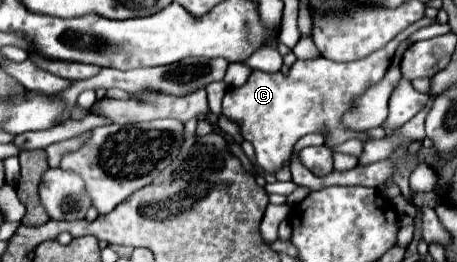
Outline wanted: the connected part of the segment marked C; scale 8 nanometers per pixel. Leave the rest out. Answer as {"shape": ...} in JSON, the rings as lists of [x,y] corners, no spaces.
{"shape":[[[420,19],[418,23],[410,25],[406,31],[396,35],[386,47],[374,51],[374,55],[368,55],[360,61],[350,63],[338,63],[330,61],[326,57],[316,57],[308,61],[296,61],[288,75],[284,73],[266,73],[254,69],[248,81],[240,87],[230,87],[224,95],[222,103],[222,115],[234,121],[240,127],[242,139],[250,141],[256,151],[256,163],[266,169],[268,173],[276,173],[282,163],[290,157],[290,149],[294,143],[308,133],[326,133],[326,145],[336,147],[342,145],[348,139],[360,139],[366,143],[366,139],[372,139],[364,131],[350,131],[342,125],[342,115],[352,107],[354,99],[360,97],[368,87],[376,85],[390,67],[390,61],[398,49],[398,45],[408,39],[414,31],[420,27],[432,25],[436,19]]]}

